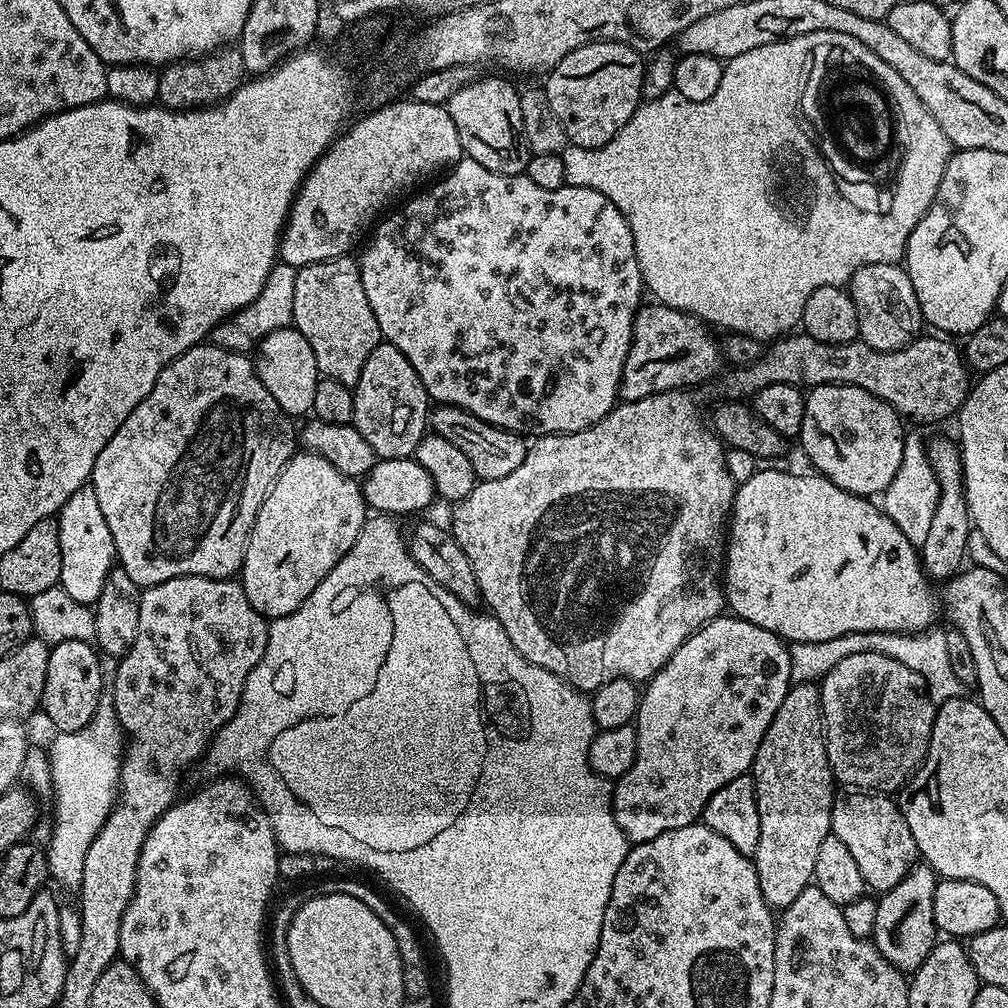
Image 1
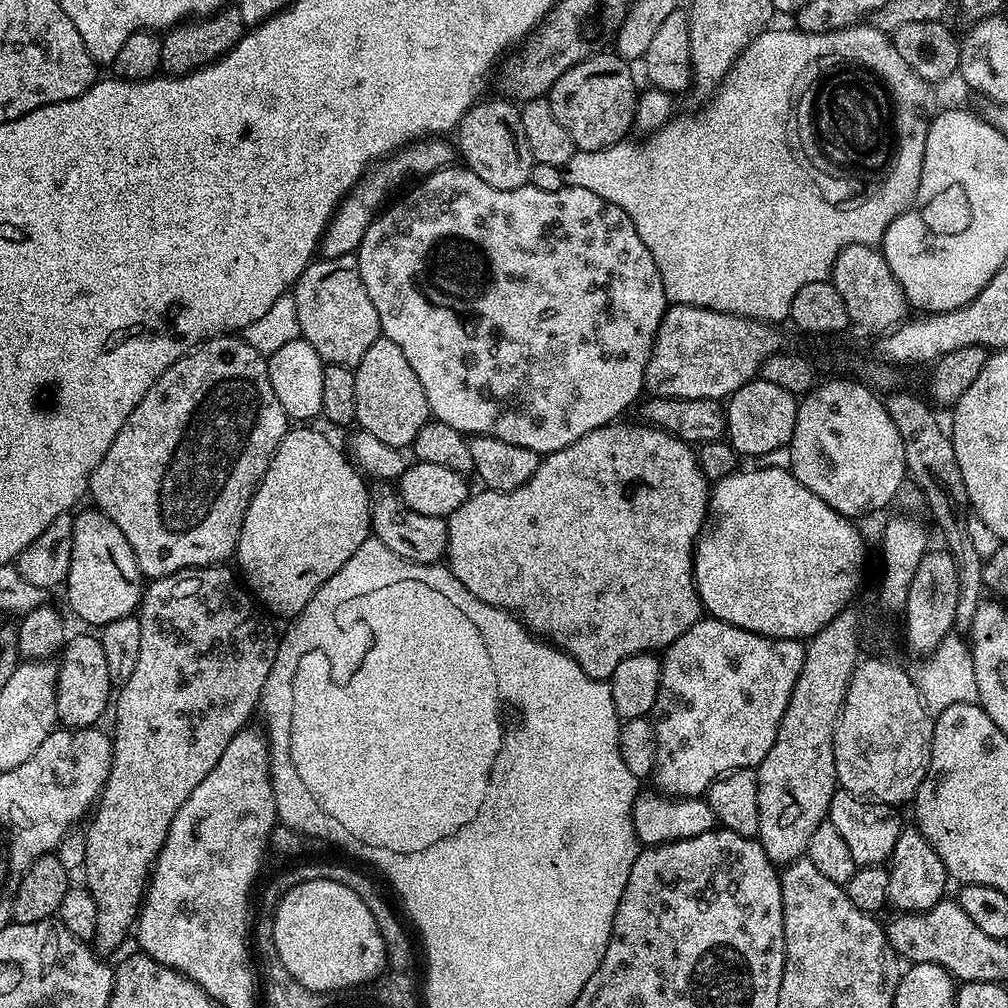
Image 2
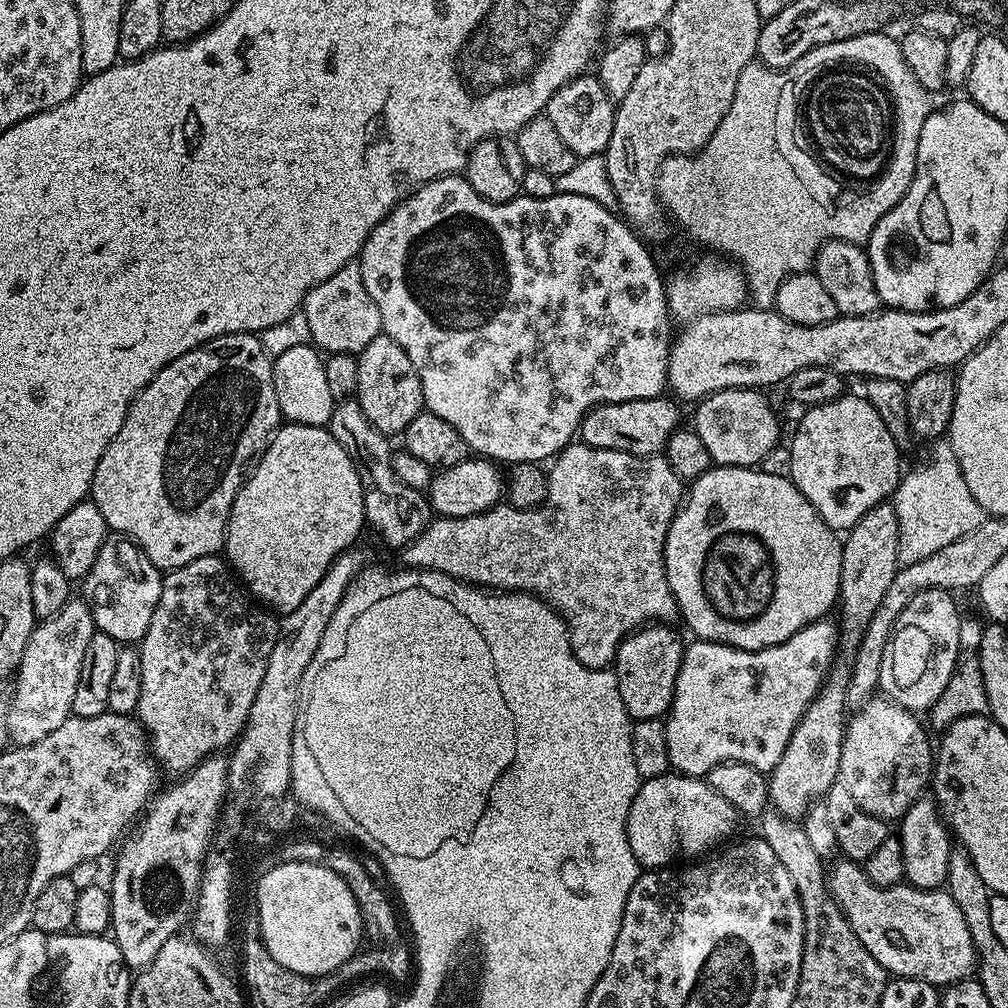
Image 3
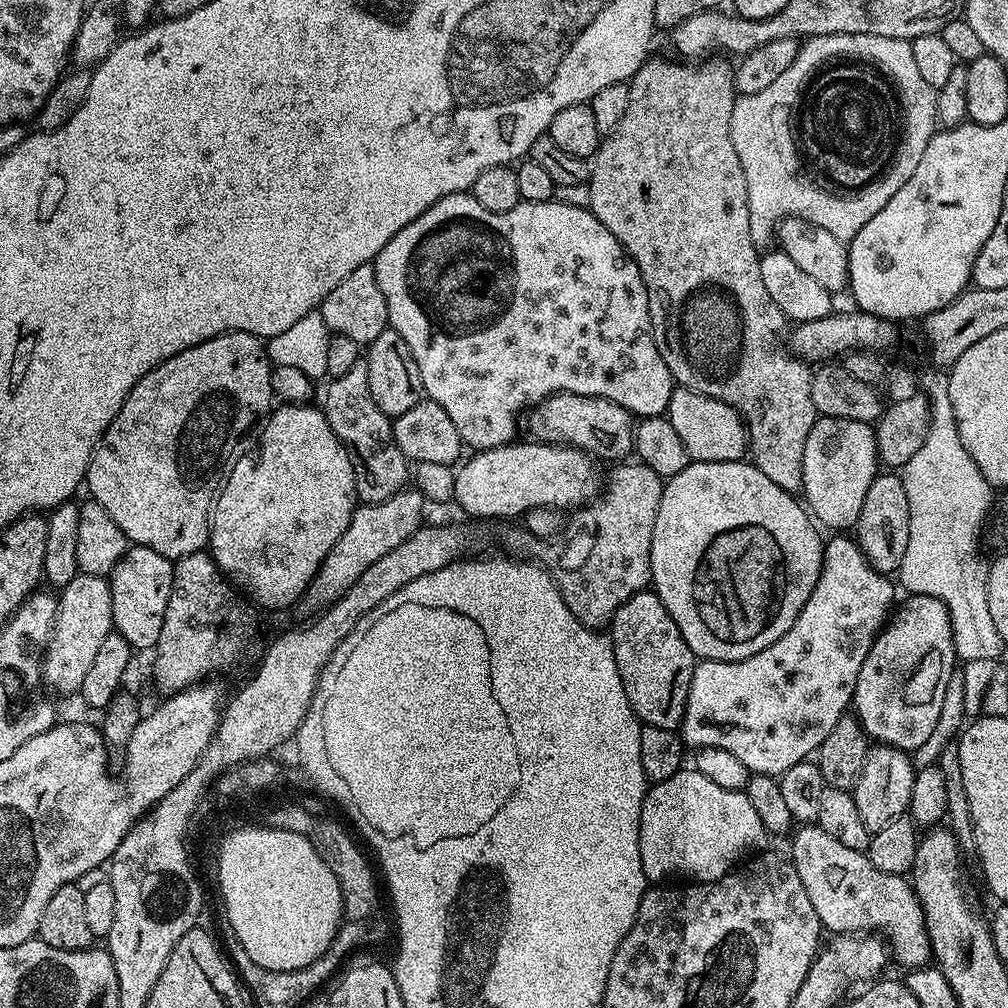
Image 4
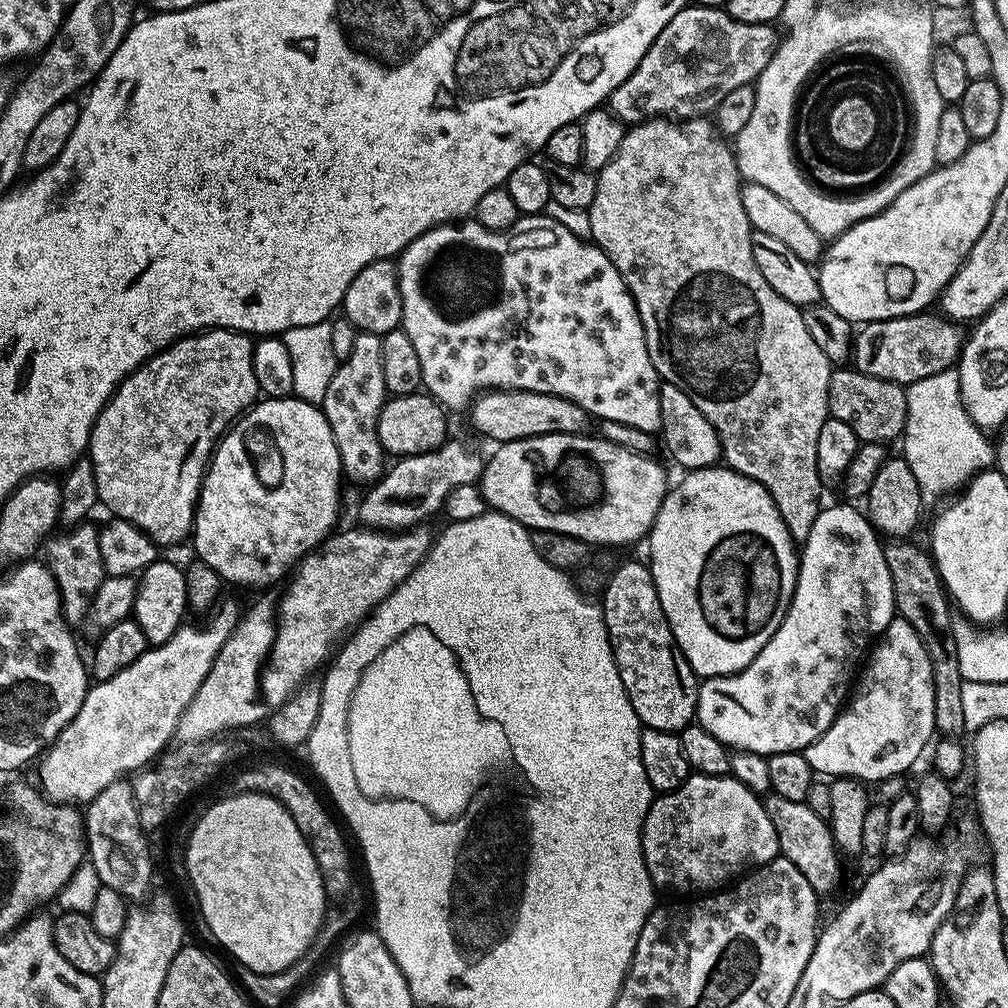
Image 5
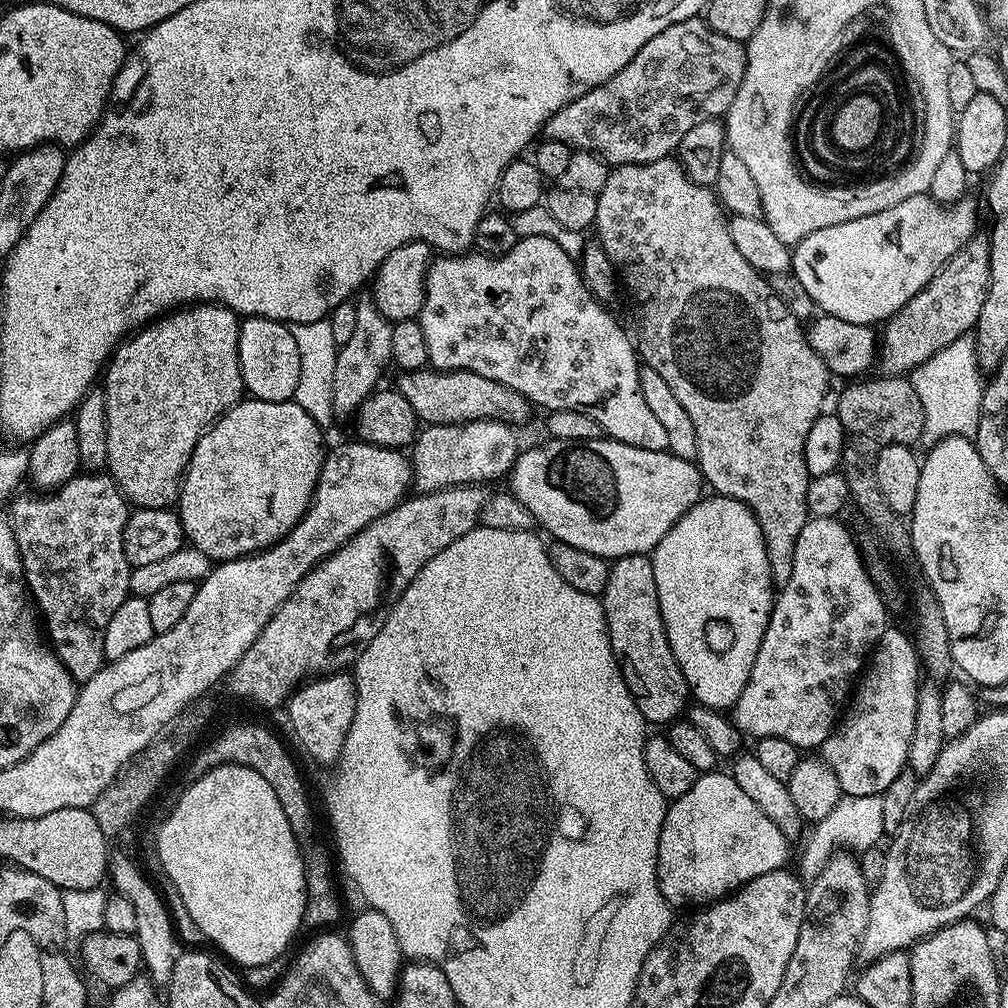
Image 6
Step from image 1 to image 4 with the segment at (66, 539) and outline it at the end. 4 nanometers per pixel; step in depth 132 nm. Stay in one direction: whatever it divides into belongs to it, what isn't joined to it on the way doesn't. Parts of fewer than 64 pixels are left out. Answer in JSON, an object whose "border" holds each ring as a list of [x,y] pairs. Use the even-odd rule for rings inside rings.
{"border":[[[137,544],[129,547],[128,553],[114,566],[111,576],[107,577],[112,603],[112,623],[115,631],[126,638],[134,650],[155,649],[158,634],[162,634],[162,618],[166,602],[170,602],[170,586],[174,582],[173,561],[167,560],[158,550],[150,550]]]}

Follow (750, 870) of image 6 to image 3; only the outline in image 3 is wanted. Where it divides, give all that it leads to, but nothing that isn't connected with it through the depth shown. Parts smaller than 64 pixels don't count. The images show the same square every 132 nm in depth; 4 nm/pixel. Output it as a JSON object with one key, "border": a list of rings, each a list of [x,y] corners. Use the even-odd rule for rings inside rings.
{"border":[[[670,770],[665,776],[650,778],[643,781],[634,794],[634,802],[630,802],[630,814],[626,818],[626,838],[630,842],[630,850],[634,850],[634,858],[640,863],[641,869],[655,870],[669,867],[679,856],[684,858],[700,858],[709,851],[711,844],[719,845],[727,841],[736,828],[738,813],[718,790],[708,785],[707,779],[698,776],[682,776],[675,770]]]}

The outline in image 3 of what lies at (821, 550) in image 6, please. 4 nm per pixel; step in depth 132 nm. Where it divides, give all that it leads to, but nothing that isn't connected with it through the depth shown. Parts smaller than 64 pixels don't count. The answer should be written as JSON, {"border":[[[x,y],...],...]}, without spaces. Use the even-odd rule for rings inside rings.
{"border":[[[831,619],[816,620],[798,630],[786,642],[762,650],[731,648],[718,642],[693,639],[684,649],[674,698],[664,720],[666,750],[670,750],[670,765],[682,776],[707,777],[714,766],[731,760],[746,762],[765,774],[778,766],[794,726],[802,718],[808,704],[820,692],[820,687],[830,675],[836,652],[838,653],[838,628]]]}

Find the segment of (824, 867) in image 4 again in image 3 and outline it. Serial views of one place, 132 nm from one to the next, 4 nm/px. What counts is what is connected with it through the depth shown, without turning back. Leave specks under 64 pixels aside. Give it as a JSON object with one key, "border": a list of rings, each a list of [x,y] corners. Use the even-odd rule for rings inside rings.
{"border":[[[840,858],[836,862],[837,864],[833,868],[831,865],[826,872],[828,892],[842,910],[858,942],[862,942],[862,946],[870,950],[872,957],[889,974],[905,980],[921,980],[927,984],[947,986],[969,979],[977,971],[976,952],[969,927],[949,892],[939,888],[913,888],[907,882],[879,888],[866,878],[863,867],[857,861]]]}

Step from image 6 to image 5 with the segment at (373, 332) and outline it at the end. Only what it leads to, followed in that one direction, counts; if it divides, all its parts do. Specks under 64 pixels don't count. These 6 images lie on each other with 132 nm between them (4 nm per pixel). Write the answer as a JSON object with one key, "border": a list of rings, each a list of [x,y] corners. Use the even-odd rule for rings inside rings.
{"border":[[[357,331],[354,350],[350,358],[337,363],[322,407],[326,422],[330,422],[330,430],[334,430],[343,475],[363,486],[375,484],[386,471],[386,453],[378,438],[378,418],[388,395],[386,377],[382,374],[380,337],[372,332]]]}

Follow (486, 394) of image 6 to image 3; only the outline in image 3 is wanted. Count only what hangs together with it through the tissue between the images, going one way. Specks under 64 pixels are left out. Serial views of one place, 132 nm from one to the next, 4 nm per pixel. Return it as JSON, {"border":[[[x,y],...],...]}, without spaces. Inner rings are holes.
{"border":[[[664,396],[599,404],[597,408],[589,408],[584,415],[578,436],[591,448],[622,450],[635,456],[655,456],[665,451],[668,439],[681,427],[679,406],[675,399]]]}

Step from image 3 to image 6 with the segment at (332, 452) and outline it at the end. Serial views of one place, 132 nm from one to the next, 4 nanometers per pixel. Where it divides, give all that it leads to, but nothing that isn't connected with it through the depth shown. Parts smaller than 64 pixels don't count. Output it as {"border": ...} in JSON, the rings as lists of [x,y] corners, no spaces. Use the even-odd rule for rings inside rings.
{"border":[[[241,399],[194,446],[178,497],[187,543],[214,562],[237,560],[277,544],[312,505],[326,447],[319,424],[292,400]]]}

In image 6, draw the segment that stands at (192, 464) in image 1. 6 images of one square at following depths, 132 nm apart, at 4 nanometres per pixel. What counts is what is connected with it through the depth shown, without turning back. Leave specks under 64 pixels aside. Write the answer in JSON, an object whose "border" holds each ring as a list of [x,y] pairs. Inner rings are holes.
{"border":[[[193,304],[183,310],[167,313],[155,322],[135,331],[131,336],[120,341],[116,351],[112,353],[106,371],[102,376],[102,387],[106,398],[106,450],[108,451],[107,471],[120,488],[124,499],[136,508],[172,508],[180,495],[180,485],[184,472],[188,469],[190,458],[194,454],[194,446],[204,436],[205,432],[228,411],[239,404],[245,395],[244,379],[238,358],[238,338],[240,337],[241,317],[220,304]]]}

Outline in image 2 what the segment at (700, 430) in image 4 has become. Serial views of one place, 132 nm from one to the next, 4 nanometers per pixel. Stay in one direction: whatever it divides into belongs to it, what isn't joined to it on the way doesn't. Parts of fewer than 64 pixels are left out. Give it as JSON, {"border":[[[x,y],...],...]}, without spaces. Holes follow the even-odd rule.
{"border":[[[759,378],[751,380],[727,397],[724,409],[726,441],[740,458],[745,456],[768,456],[779,448],[787,449],[792,442],[796,421],[797,397],[791,396],[782,386]]]}

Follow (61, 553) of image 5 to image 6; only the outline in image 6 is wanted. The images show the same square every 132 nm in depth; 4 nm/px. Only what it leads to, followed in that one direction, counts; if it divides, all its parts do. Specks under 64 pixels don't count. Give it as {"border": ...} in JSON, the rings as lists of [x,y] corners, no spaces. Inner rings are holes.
{"border":[[[77,474],[66,481],[61,488],[49,491],[47,494],[22,495],[17,495],[11,501],[10,515],[14,538],[18,542],[18,550],[24,567],[24,581],[28,584],[28,591],[43,623],[46,625],[46,636],[56,652],[56,657],[62,662],[62,666],[66,666],[66,670],[72,675],[73,680],[77,682],[89,680],[94,678],[94,674],[98,674],[98,670],[103,668],[106,663],[104,659],[104,627],[106,622],[110,622],[110,618],[114,618],[114,610],[118,610],[118,606],[122,606],[122,602],[129,596],[132,586],[133,567],[128,563],[124,549],[124,527],[130,515],[130,505],[124,499],[124,495],[120,492],[115,480],[108,474]]]}

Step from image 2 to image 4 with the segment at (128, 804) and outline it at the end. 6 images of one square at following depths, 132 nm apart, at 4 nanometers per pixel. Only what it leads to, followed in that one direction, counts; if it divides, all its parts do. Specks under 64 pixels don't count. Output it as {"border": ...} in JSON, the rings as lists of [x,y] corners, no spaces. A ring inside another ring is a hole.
{"border":[[[207,551],[182,557],[173,563],[172,569],[174,582],[170,586],[170,602],[166,602],[162,634],[158,634],[154,649],[156,657],[152,660],[152,676],[164,694],[183,692],[185,688],[211,677],[208,676],[211,672],[230,667],[247,650],[248,639],[256,632],[257,609],[233,587]]]}

